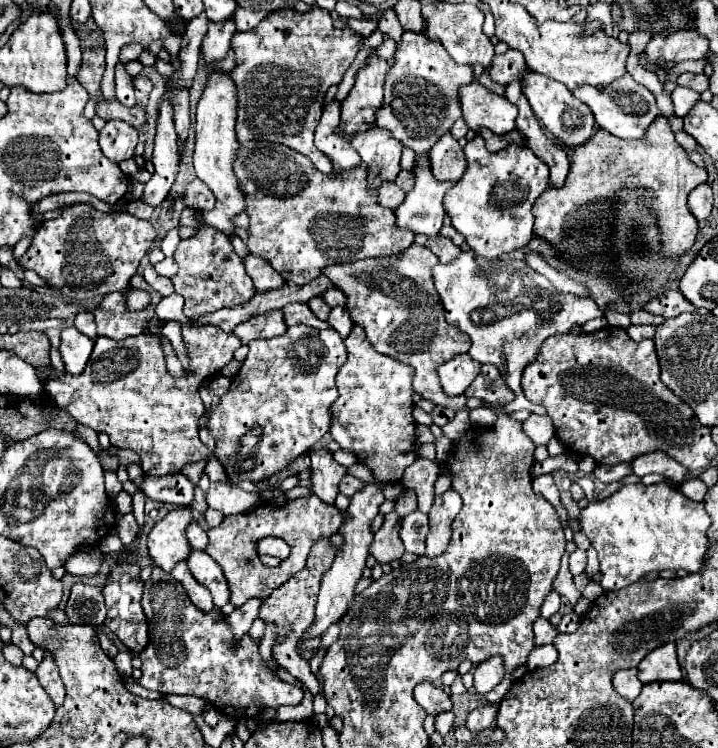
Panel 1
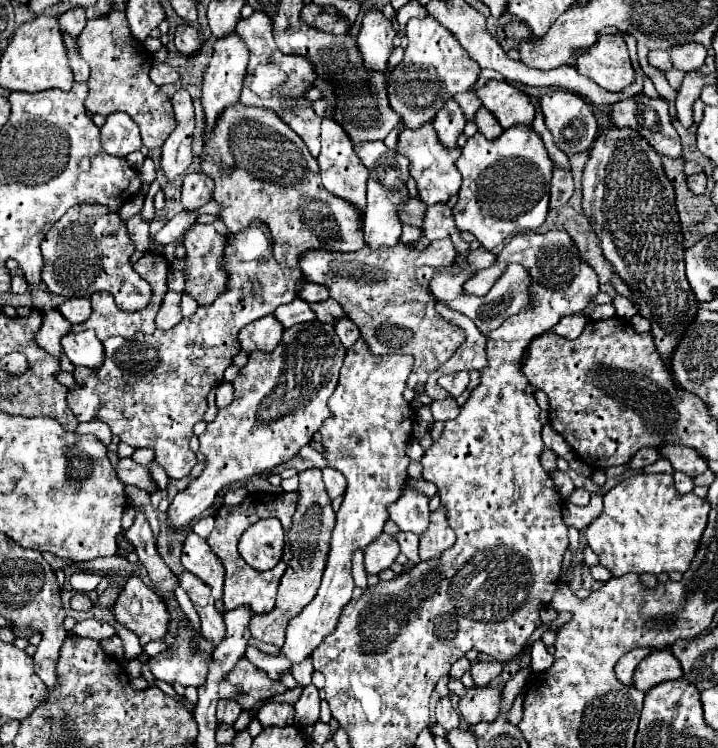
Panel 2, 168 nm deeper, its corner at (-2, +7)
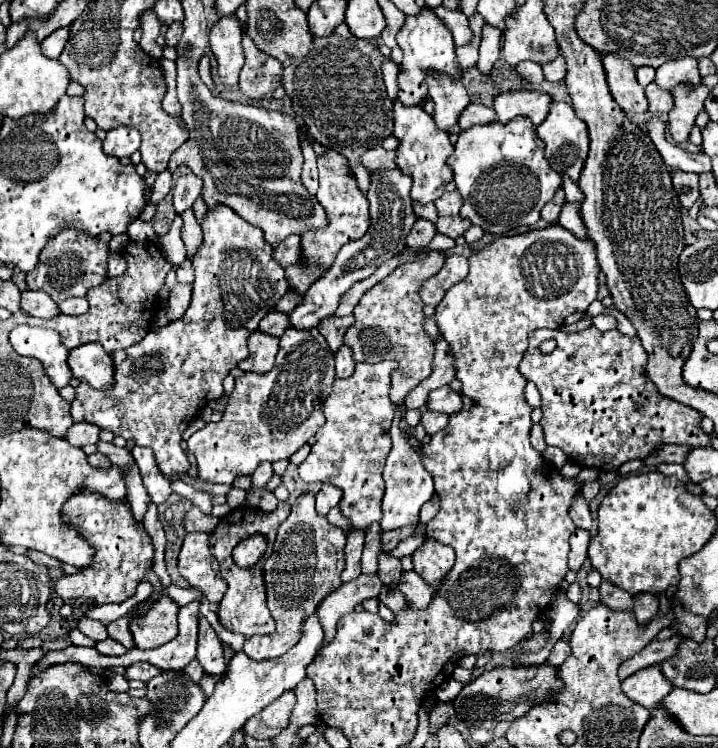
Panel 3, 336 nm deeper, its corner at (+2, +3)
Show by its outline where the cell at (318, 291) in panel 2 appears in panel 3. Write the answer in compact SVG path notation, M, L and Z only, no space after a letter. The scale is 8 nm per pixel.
M287 292L285 296L279 298L279 302L277 302L277 306L273 306L273 310L283 312L283 314L289 314L289 310L293 310L299 302L301 302L301 296L299 296L299 294L295 294L295 292Z

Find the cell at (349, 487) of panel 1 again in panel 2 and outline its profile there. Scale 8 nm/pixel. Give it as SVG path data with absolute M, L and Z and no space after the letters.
M323 468L323 482L325 482L325 488L327 488L327 494L331 498L337 498L337 496L343 496L345 492L345 476L333 468Z

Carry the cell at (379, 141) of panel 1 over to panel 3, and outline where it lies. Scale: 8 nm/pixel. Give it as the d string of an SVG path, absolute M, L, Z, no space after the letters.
M383 170L371 176L371 186L367 194L371 226L367 234L351 244L345 244L339 250L331 268L305 292L301 302L287 316L289 328L297 328L297 330L315 328L323 318L331 316L337 310L339 298L341 294L345 294L345 290L349 290L349 286L371 276L379 264L393 258L399 250L405 248L405 238L413 228L413 222L417 222L417 216L413 212L413 204L409 198L409 190L411 190L411 178L405 176L401 170Z

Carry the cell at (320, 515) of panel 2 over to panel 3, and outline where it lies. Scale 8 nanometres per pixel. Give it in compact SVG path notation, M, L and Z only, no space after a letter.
M303 494L291 508L289 518L279 526L271 558L265 560L265 592L271 616L277 622L277 630L267 636L253 636L245 642L243 652L253 660L269 660L285 654L301 638L301 626L305 618L313 616L321 600L341 586L341 572L345 568L345 534L317 516L315 496Z

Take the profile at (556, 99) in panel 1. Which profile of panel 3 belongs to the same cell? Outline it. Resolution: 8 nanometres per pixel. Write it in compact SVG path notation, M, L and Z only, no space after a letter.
M553 102L551 104L551 110L549 110L549 116L537 128L537 136L545 142L545 158L547 158L549 166L555 172L567 174L573 182L577 182L579 180L579 174L583 170L587 152L589 152L589 136L587 136L585 122L575 116L573 106L571 104L565 104L565 102Z

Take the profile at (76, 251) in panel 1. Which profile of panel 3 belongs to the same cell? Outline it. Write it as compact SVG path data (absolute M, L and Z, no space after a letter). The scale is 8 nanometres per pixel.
M65 230L57 234L39 254L37 266L27 274L25 282L29 290L43 290L55 302L67 300L71 296L85 296L91 286L99 286L107 280L107 254L109 248L97 238L89 238L81 230Z

